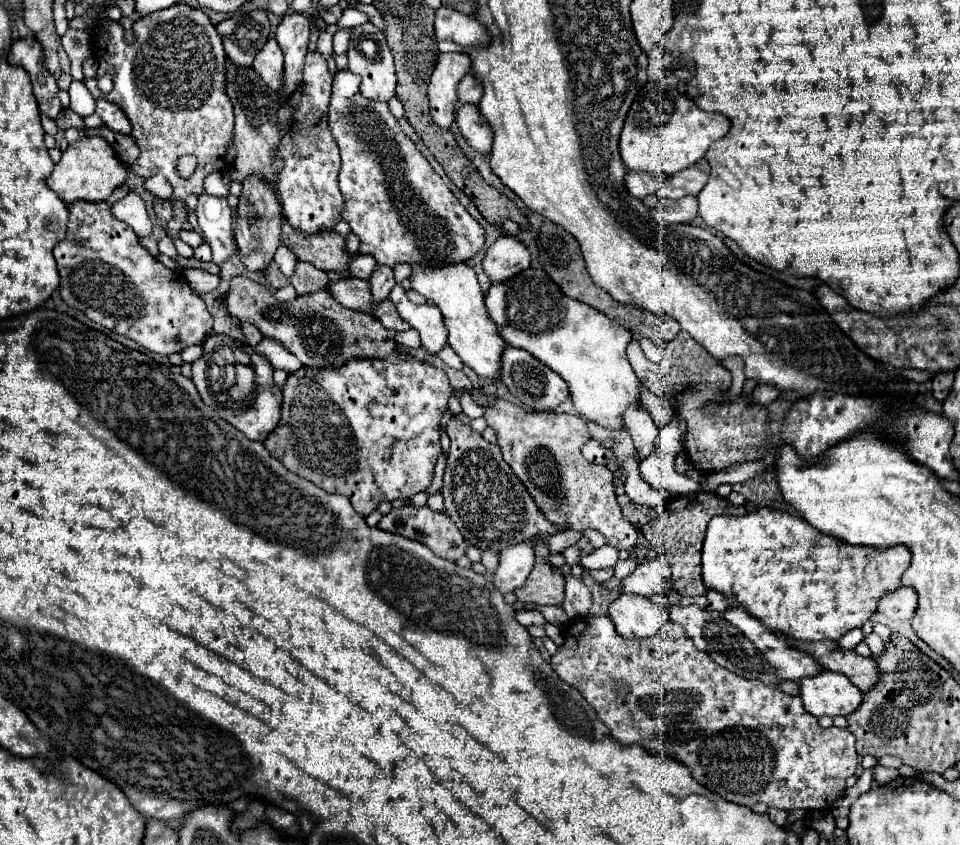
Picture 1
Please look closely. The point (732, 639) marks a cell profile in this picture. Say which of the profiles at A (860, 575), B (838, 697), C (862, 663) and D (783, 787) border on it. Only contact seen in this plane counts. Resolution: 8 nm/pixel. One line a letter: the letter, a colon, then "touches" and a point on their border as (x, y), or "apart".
A: touches (767, 627)
B: touches (809, 675)
C: touches (809, 655)
D: touches (715, 661)

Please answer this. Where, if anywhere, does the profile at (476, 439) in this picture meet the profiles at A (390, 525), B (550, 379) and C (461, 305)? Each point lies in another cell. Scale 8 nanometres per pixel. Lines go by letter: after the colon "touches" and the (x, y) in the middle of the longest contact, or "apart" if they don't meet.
A: touches (457, 527)
B: apart
C: apart

